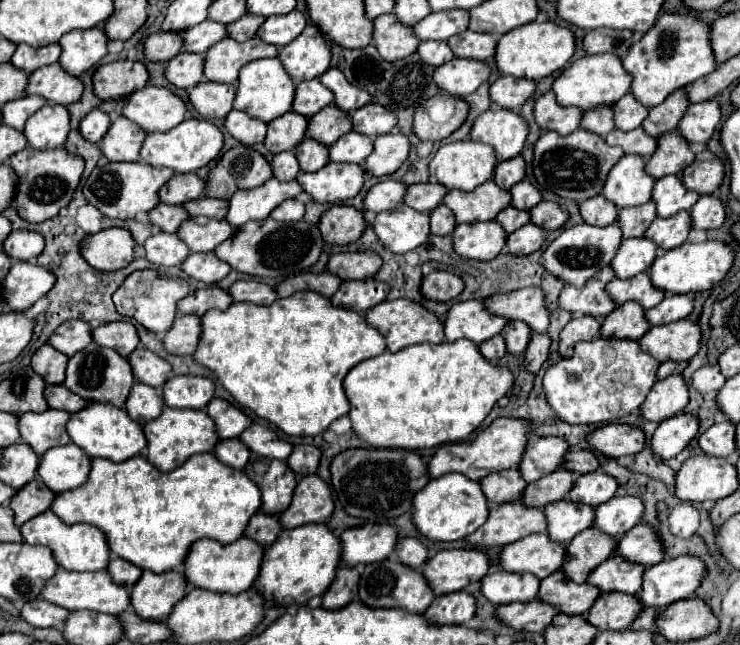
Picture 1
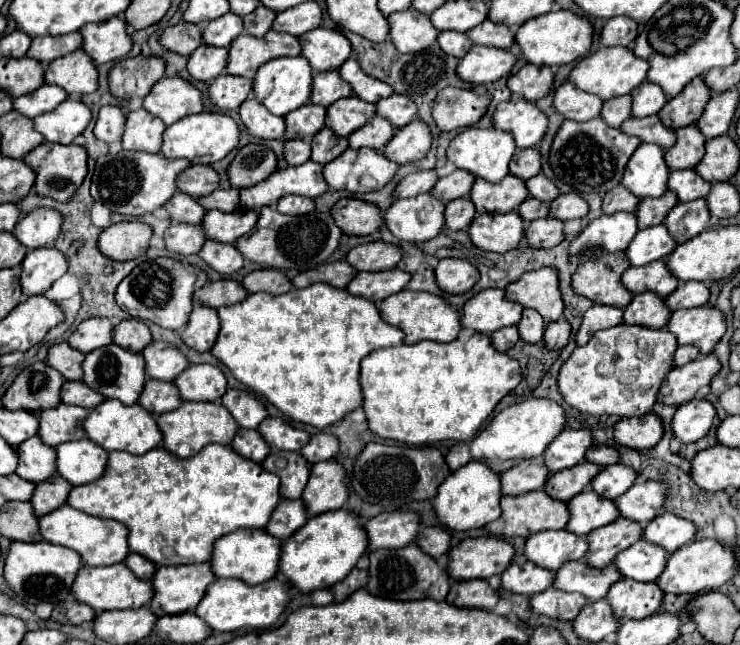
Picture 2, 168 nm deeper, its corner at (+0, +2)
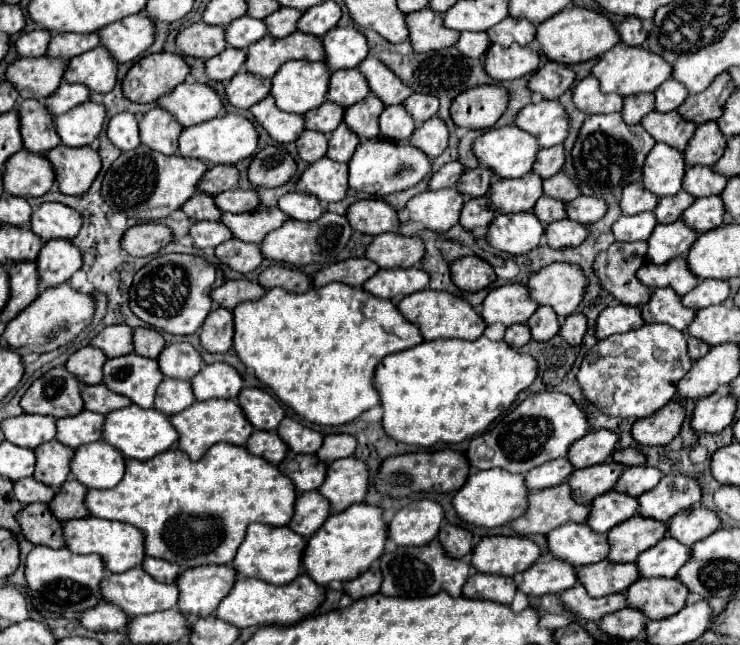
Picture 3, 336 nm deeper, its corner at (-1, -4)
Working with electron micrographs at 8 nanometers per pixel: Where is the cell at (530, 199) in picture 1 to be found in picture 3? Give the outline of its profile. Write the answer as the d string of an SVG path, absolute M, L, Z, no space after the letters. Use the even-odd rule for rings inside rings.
M558 172L556 176L544 180L542 188L544 188L546 196L556 198L560 202L570 202L570 200L574 200L578 196L578 186L562 172Z

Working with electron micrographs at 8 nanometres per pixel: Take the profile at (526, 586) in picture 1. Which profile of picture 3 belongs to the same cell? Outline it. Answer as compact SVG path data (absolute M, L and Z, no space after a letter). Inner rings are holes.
M536 560L528 570L522 572L518 590L526 596L540 598L544 594L560 594L576 584L576 568L562 560L542 562Z

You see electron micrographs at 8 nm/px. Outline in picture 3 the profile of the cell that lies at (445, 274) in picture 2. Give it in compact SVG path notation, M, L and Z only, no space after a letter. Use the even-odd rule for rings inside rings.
M476 256L456 260L450 266L450 272L452 272L452 282L462 292L478 292L488 284L492 284L496 278L492 266Z

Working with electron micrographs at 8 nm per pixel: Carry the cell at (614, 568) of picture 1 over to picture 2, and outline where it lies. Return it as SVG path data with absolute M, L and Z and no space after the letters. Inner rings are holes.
M641 538L635 546L629 546L615 558L615 566L625 574L625 578L633 578L639 582L653 582L661 576L667 566L667 550L653 542Z

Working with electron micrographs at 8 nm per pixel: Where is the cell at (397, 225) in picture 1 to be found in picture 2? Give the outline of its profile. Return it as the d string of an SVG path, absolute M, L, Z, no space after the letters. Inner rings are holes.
M431 194L397 198L385 212L385 224L399 240L427 242L441 232L445 224L443 212L445 202Z

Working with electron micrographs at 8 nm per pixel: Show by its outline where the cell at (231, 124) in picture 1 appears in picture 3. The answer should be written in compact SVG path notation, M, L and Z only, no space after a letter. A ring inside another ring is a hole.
M266 96L258 104L254 104L250 112L254 114L256 124L260 124L276 142L294 142L304 130L302 116L278 110L272 96Z

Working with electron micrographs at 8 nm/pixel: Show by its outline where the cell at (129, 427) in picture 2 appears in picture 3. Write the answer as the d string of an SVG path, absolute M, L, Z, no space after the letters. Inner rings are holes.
M130 404L126 408L120 408L120 410L106 414L106 420L104 420L104 426L102 426L102 440L108 442L110 446L114 446L118 452L122 452L124 458L134 458L134 460L146 462L152 456L156 456L164 450L170 450L176 444L178 434L172 428L166 414L162 414L154 408L144 410L136 404Z

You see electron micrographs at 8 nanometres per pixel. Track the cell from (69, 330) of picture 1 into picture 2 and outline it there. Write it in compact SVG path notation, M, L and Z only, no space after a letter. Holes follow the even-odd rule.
M91 318L79 324L79 328L71 334L69 344L77 350L89 354L101 346L113 344L113 328L115 324L109 318Z

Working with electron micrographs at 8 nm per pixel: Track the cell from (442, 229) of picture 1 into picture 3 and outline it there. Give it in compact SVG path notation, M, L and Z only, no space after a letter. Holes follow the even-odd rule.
M482 196L482 198L472 198L462 206L458 224L464 230L474 230L474 228L480 228L480 226L486 228L492 222L492 218L494 218L494 208L488 202L488 198Z

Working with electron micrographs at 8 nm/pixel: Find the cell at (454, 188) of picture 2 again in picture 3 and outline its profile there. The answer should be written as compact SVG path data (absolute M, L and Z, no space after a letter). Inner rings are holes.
M478 166L474 170L466 170L464 176L458 180L456 188L466 198L480 198L488 192L490 182L492 182L492 172L486 166Z

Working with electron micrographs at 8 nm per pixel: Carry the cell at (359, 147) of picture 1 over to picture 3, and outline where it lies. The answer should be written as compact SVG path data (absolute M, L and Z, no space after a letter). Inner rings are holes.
M402 104L384 108L384 112L380 116L380 138L382 140L406 142L410 138L410 134L414 132L414 128L416 128L416 124L406 114Z

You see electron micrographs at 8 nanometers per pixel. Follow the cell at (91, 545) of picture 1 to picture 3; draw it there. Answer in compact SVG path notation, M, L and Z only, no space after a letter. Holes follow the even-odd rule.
M94 516L74 518L74 520L62 522L62 534L64 534L66 546L70 552L98 554L108 572L124 572L124 570L130 570L132 566L140 566L144 560L142 532L124 522L112 522L112 520L102 520L102 518L94 518Z

